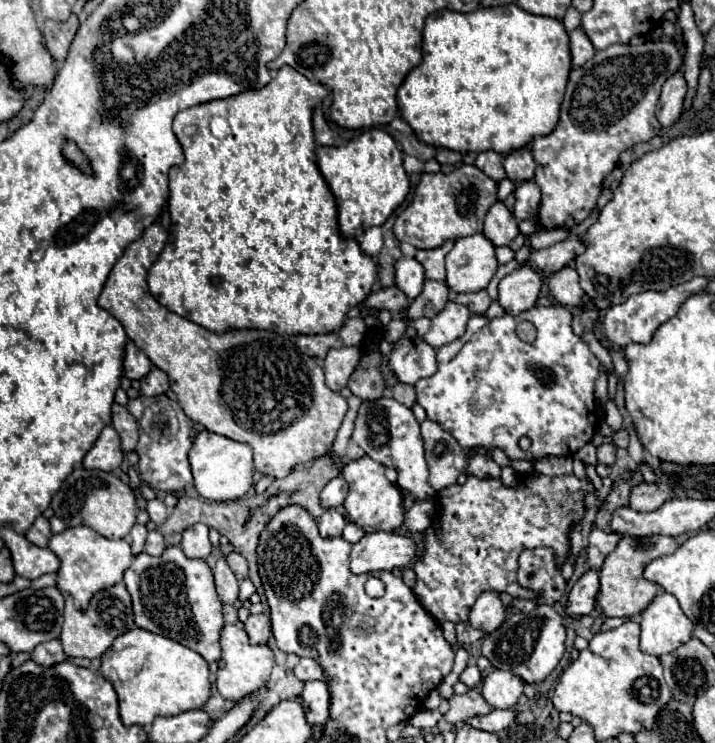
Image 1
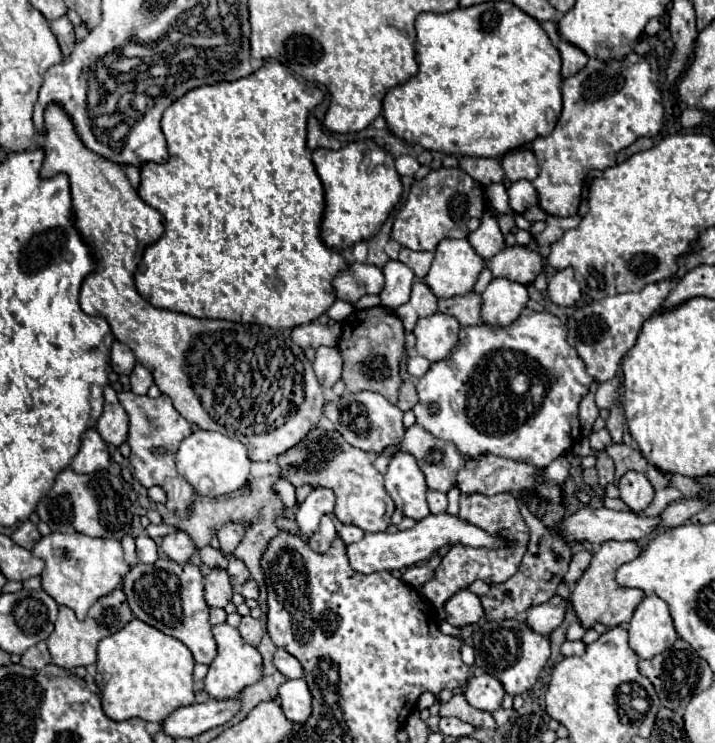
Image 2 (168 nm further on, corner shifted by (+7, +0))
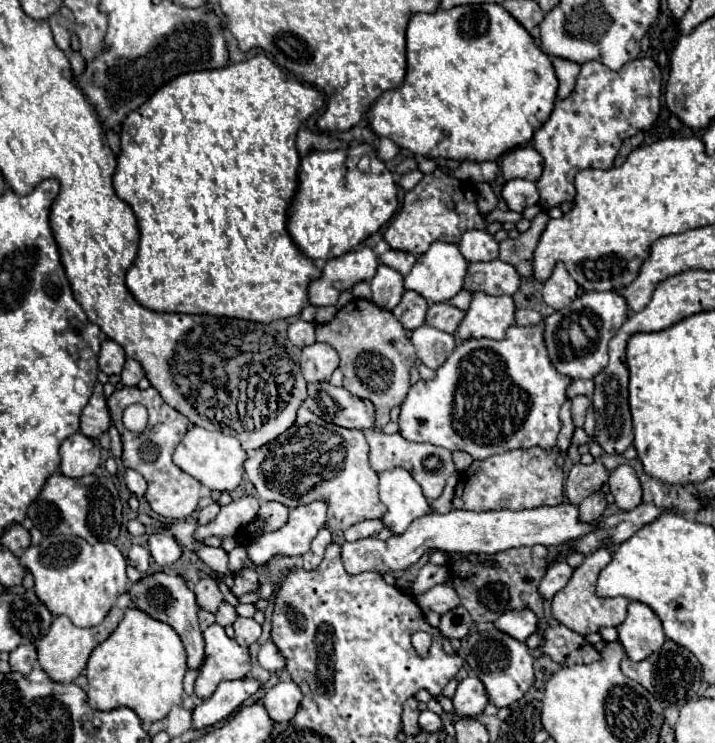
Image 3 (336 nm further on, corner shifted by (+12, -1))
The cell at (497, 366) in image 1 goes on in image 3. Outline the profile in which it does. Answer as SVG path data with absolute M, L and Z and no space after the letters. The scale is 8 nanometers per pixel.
M544 324L540 326L510 326L508 332L506 332L506 338L504 340L488 340L488 338L480 338L480 340L464 340L462 344L456 346L456 350L448 356L448 360L436 370L436 378L432 382L426 382L426 380L420 380L416 382L406 400L402 402L400 406L400 418L398 418L398 432L410 440L410 442L428 442L428 444L434 444L434 446L442 446L442 448L448 448L448 450L464 450L468 452L474 460L484 460L484 458L490 458L492 454L502 454L502 452L508 452L508 450L516 450L516 448L532 448L532 446L540 446L540 448L554 448L556 446L556 436L560 432L560 406L564 404L566 400L566 388L568 384L572 382L568 376L560 374L548 360L548 354L546 354L546 348L544 348Z

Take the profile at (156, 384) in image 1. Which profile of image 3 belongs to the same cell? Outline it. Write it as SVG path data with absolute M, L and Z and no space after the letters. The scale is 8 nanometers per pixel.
M126 358L124 370L122 370L122 384L124 384L124 386L136 386L142 378L144 378L142 366L140 366L136 360Z

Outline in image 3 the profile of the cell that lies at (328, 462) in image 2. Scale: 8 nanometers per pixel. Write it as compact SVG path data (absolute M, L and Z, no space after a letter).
M306 406L298 408L296 422L280 438L248 454L244 470L260 500L282 502L288 508L316 500L326 502L330 530L348 530L362 520L382 518L386 510L378 498L378 474L368 464L368 442L364 434L324 422Z

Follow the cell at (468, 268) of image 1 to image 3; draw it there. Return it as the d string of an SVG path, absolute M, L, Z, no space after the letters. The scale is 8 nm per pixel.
M434 242L428 252L418 256L416 266L410 270L410 274L404 278L404 288L418 292L422 298L430 302L446 302L452 296L456 296L462 290L464 276L466 276L468 262L460 254L456 244L446 244L446 242Z

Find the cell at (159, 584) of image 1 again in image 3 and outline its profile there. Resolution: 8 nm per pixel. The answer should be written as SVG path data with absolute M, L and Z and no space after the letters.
M154 572L154 574L148 574L144 576L140 582L132 584L130 586L130 592L134 596L134 602L136 602L136 608L144 610L146 614L150 614L152 618L160 620L160 622L166 622L170 624L178 636L182 638L184 642L184 648L186 648L186 654L188 654L188 668L194 668L198 670L204 662L204 638L202 638L202 632L200 632L200 626L198 626L198 604L196 604L196 596L194 592L186 586L186 582L176 576L176 574L166 574L166 572Z

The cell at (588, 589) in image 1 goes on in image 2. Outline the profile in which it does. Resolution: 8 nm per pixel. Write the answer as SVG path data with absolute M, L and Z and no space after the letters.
M555 595L555 597L551 597L547 603L529 607L529 609L525 611L525 613L527 613L527 625L529 625L535 633L549 635L553 629L557 629L557 627L563 623L565 609L567 609L565 599L561 599L559 595Z

